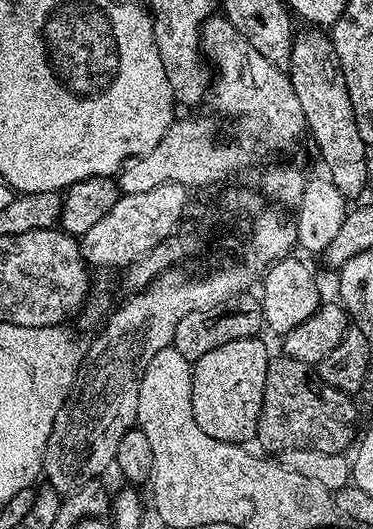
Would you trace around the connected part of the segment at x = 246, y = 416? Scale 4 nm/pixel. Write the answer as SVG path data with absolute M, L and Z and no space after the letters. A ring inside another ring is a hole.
M255 337L229 341L192 363L192 417L196 417L196 425L200 425L208 437L216 437L216 441L246 445L258 434L264 377L272 358L260 340Z

